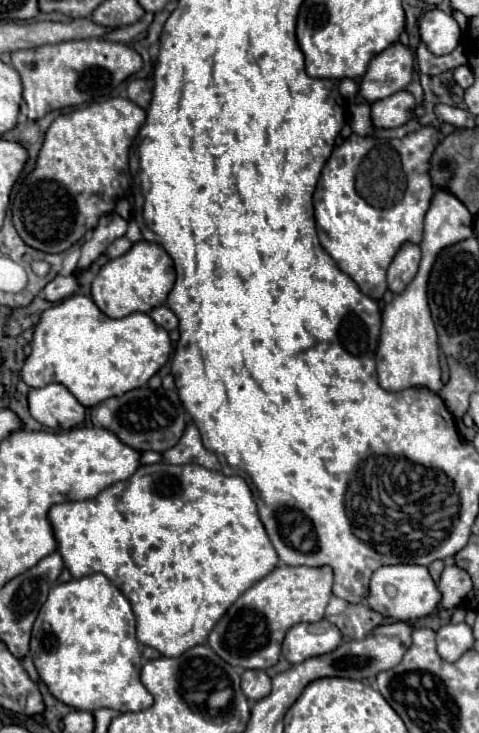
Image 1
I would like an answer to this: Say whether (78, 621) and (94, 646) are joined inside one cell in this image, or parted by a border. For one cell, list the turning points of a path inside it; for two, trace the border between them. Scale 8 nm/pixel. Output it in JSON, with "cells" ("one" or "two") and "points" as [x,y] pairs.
{"cells":"one","points":[[81,637]]}

